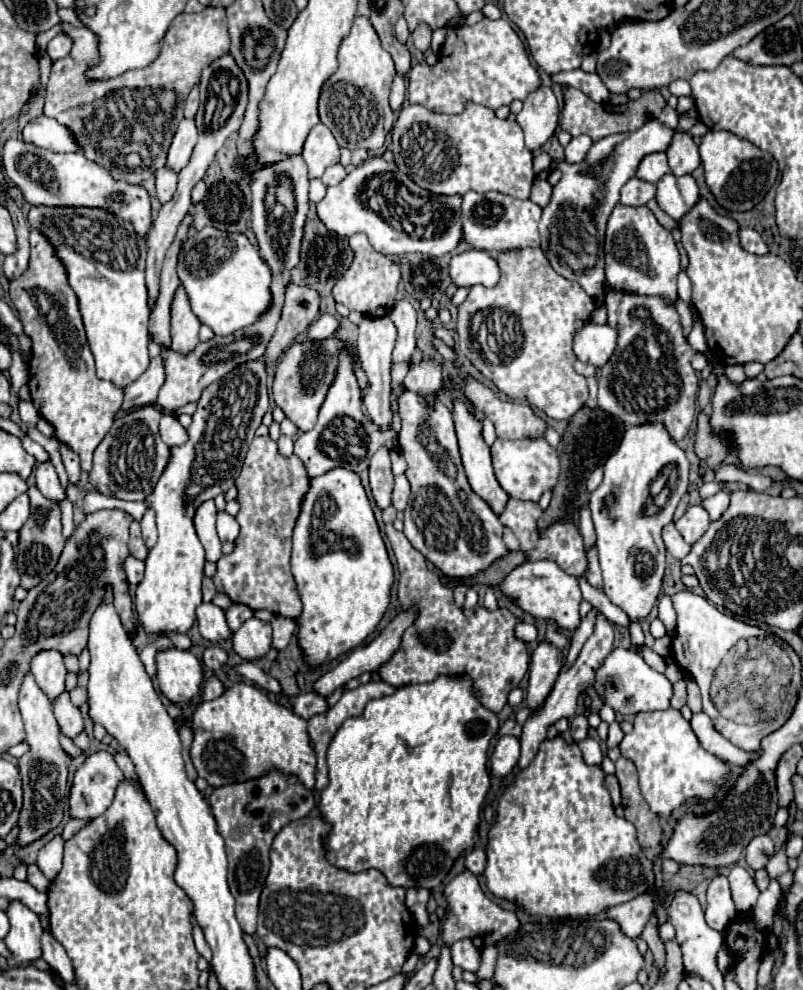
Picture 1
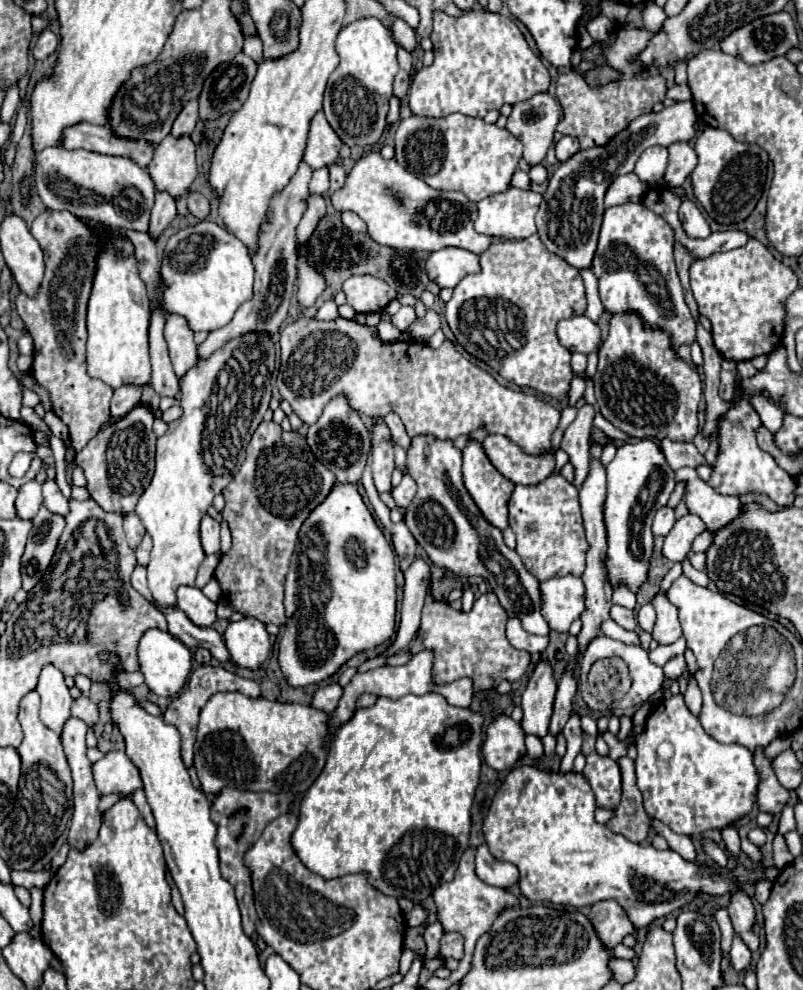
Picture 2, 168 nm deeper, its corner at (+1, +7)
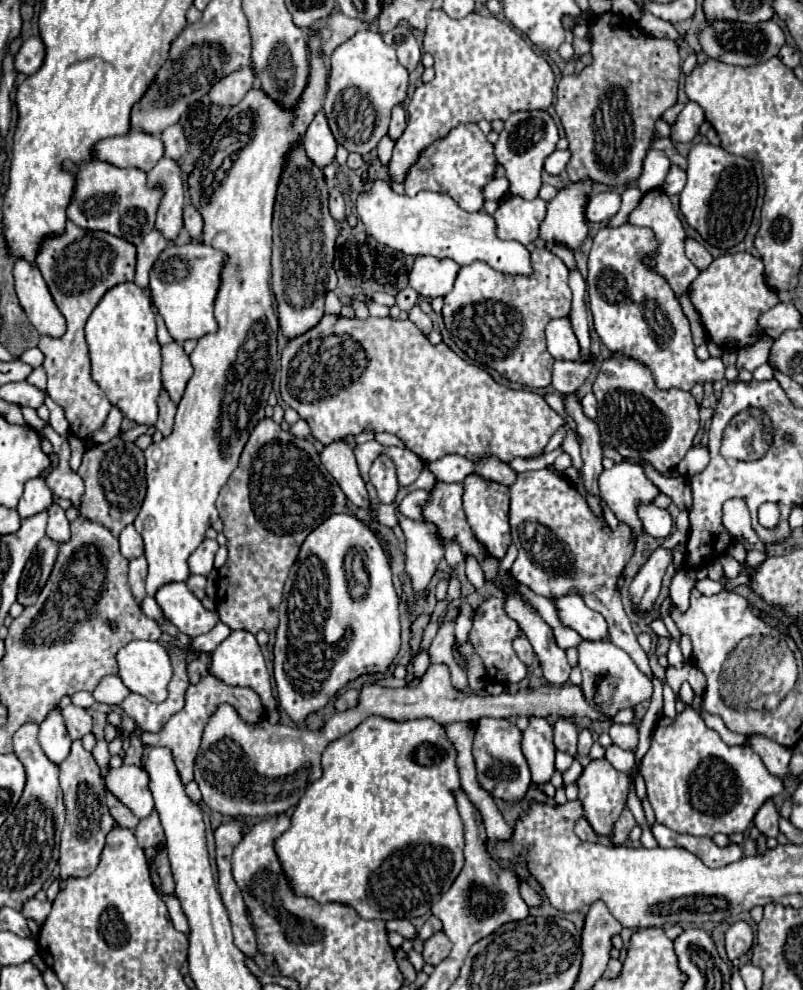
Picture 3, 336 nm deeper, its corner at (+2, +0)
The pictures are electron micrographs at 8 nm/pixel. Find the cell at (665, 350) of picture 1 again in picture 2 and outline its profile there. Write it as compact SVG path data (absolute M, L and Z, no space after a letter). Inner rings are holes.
M613 316L607 340L599 348L599 366L593 376L599 412L629 438L691 442L699 434L697 406L701 378L671 348L669 336L641 328L637 316Z

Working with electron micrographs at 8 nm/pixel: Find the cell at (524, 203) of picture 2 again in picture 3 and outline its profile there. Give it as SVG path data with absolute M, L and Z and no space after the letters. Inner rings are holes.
M508 197L498 205L492 215L496 221L496 237L530 245L534 239L538 239L538 227L544 215L546 201L542 201L540 197L532 201Z

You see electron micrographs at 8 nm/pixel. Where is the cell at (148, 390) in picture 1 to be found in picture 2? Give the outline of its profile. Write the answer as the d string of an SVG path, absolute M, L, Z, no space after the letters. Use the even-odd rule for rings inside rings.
M121 386L115 390L113 400L111 400L111 416L113 418L123 418L127 412L131 412L141 398L143 388L129 388L129 386Z

